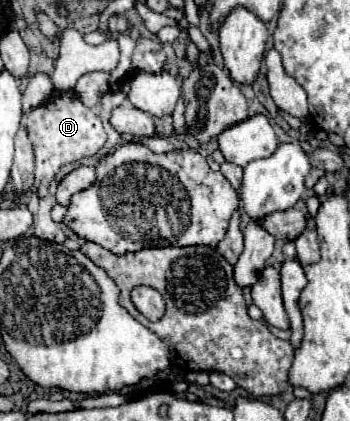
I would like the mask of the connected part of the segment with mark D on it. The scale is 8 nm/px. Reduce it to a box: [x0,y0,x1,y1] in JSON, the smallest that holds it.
[25,92,105,190]

